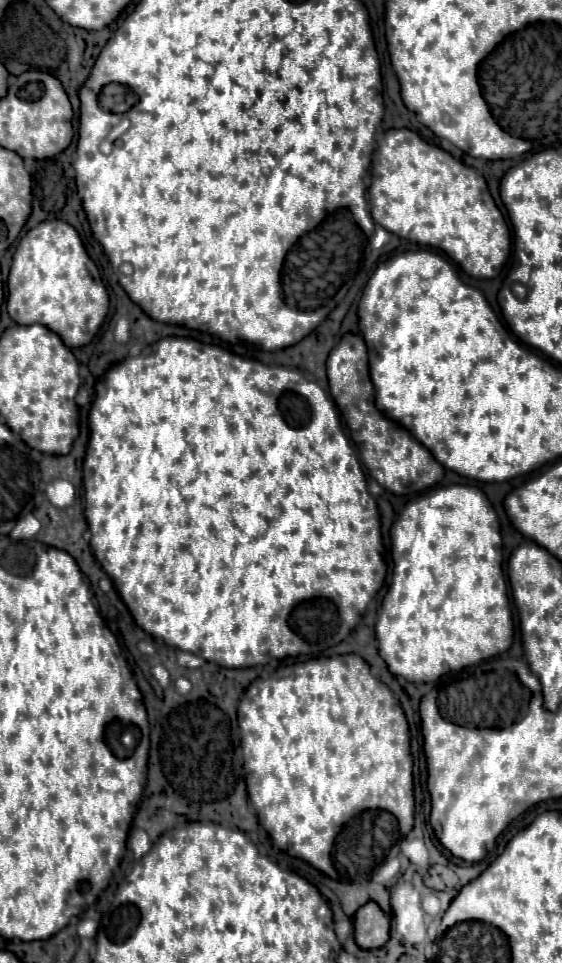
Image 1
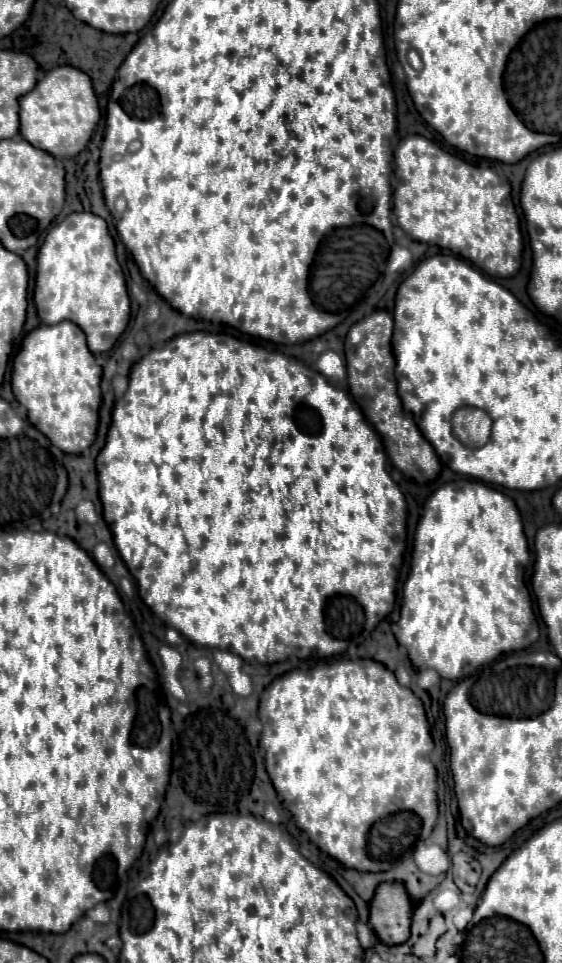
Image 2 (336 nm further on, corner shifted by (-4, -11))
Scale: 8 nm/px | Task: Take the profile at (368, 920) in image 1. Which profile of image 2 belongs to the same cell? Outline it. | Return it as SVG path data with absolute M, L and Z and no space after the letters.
M381 883L369 909L369 923L381 943L399 945L409 939L413 907L401 883Z

